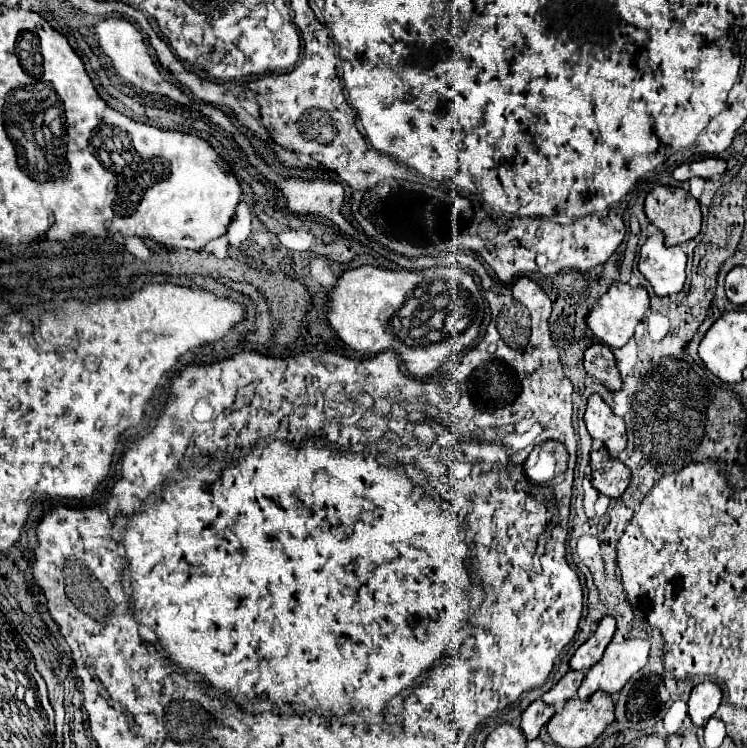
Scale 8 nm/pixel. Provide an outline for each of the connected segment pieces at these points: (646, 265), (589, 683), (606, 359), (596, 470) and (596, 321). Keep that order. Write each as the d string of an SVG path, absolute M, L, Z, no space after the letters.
M662 232L650 236L640 248L640 274L652 284L656 296L678 294L686 280L684 246L664 246Z
M624 640L620 644L610 642L602 660L590 668L584 676L582 686L578 688L578 698L586 700L596 690L604 690L608 694L616 694L624 688L624 684L648 662L650 644L648 640Z
M592 344L586 350L586 354L584 354L584 370L588 372L588 376L598 380L602 386L606 386L612 392L620 390L620 386L622 386L614 354L612 354L610 348L606 348L602 344Z
M604 448L592 450L590 468L592 486L608 498L620 498L630 484L630 470L620 460L610 458L610 454Z
M614 282L608 292L592 306L586 324L592 330L592 334L610 348L622 348L634 334L634 326L644 318L644 312L650 308L650 298L644 288L634 288L630 284Z

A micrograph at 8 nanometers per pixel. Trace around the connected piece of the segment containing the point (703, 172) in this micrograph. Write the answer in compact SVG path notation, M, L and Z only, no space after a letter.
M706 158L700 162L688 164L688 178L698 176L698 178L714 178L718 174L724 174L726 170L726 160L724 158Z

